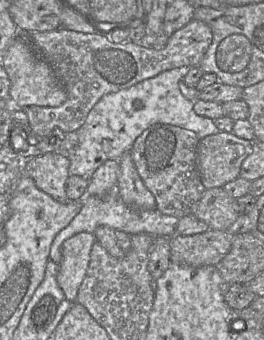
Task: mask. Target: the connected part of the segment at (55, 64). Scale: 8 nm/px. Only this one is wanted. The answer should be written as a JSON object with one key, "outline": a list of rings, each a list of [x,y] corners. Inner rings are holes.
{"outline":[[[196,19],[175,31],[161,50],[152,50],[129,40],[113,43],[99,31],[82,33],[59,27],[45,32],[20,33],[24,34],[24,39],[33,50],[51,66],[66,90],[66,100],[58,107],[18,107],[28,116],[32,130],[42,137],[49,136],[55,128],[65,133],[76,132],[85,123],[90,110],[106,94],[130,88],[167,70],[200,66],[212,42],[211,28]]]}

